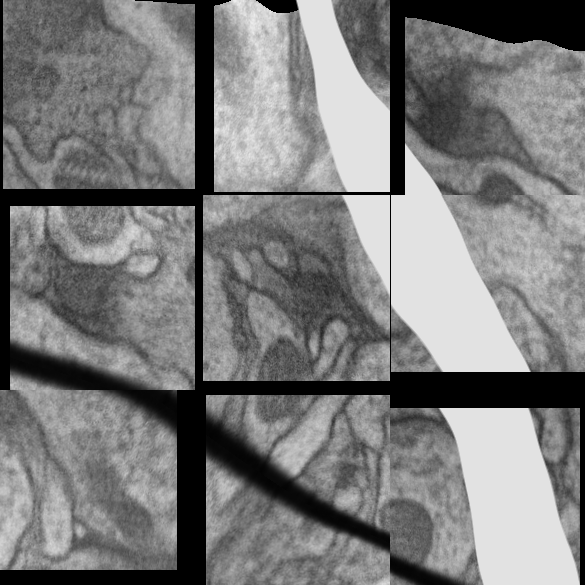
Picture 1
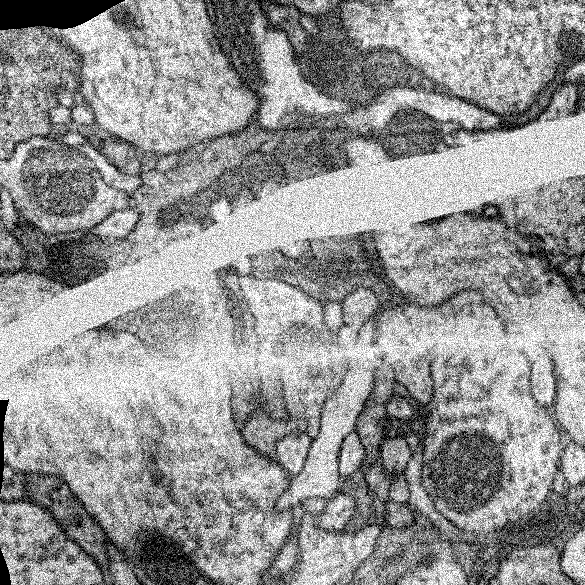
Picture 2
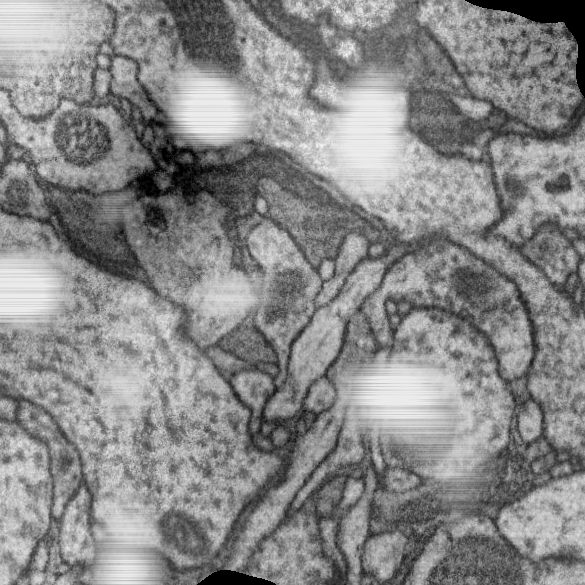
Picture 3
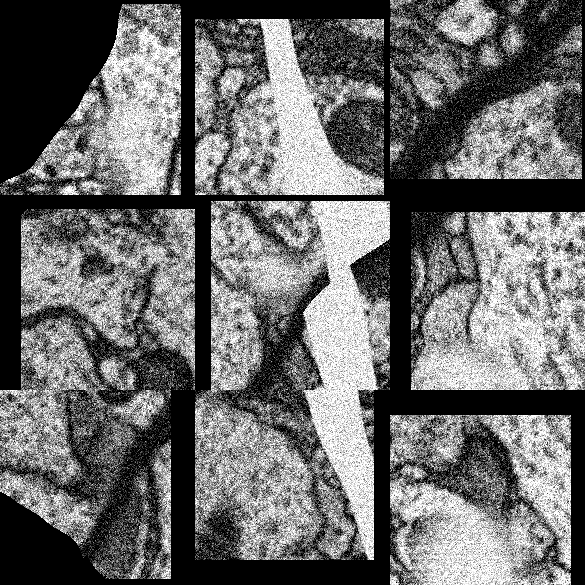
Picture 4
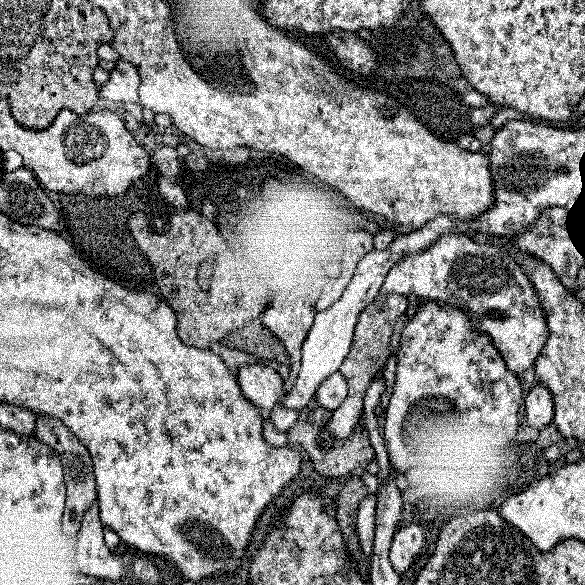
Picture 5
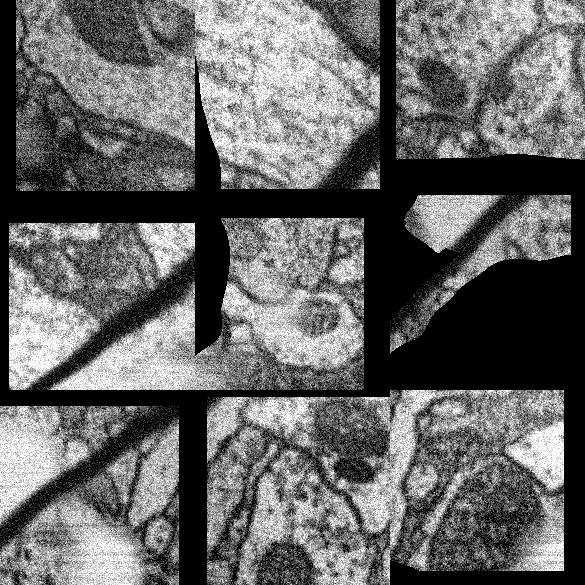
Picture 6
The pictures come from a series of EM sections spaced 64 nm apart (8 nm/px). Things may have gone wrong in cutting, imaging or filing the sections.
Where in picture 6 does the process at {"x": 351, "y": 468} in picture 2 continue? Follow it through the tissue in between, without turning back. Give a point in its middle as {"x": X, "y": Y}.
{"x": 159, "y": 534}

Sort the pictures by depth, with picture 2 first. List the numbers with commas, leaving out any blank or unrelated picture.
2, 1, 4, 3, 5, 6

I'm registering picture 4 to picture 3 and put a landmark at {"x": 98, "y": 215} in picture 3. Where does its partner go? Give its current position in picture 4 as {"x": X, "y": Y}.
{"x": 469, "y": 473}

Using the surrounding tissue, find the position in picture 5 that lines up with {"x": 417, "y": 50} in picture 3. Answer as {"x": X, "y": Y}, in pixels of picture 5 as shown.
{"x": 415, "y": 44}

